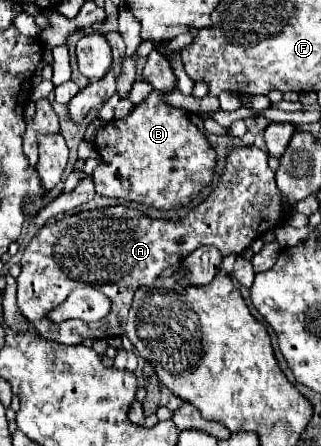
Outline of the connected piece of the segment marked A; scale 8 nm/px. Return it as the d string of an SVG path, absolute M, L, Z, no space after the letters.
M254 145L230 147L230 151L226 155L226 167L224 167L222 177L218 179L218 185L212 189L212 193L200 205L196 205L192 211L188 211L180 219L170 219L170 221L152 219L152 217L142 215L136 209L116 205L116 207L80 211L76 215L68 215L64 219L46 223L34 235L34 239L30 241L30 245L22 253L22 261L20 261L22 273L16 279L18 281L18 307L26 315L26 319L30 323L34 323L34 327L44 337L56 339L58 343L78 345L88 337L98 339L96 321L86 323L86 321L72 319L72 321L64 321L64 323L54 327L48 319L48 313L54 307L58 307L60 303L64 303L68 293L82 281L82 283L88 283L94 289L102 291L110 299L112 309L110 309L108 317L104 319L104 325L106 325L104 333L106 335L122 335L124 327L126 327L126 317L122 315L122 311L126 307L120 307L120 305L132 305L132 297L134 297L136 289L144 287L144 285L152 285L166 267L176 265L180 259L184 259L186 255L190 255L194 249L198 249L202 245L214 245L216 249L220 249L222 257L228 257L232 253L240 255L242 251L246 251L250 247L250 243L256 237L262 237L266 231L284 225L286 219L288 219L288 207L286 207L284 197L282 197L282 191L276 189L274 171L268 167L268 155Z

